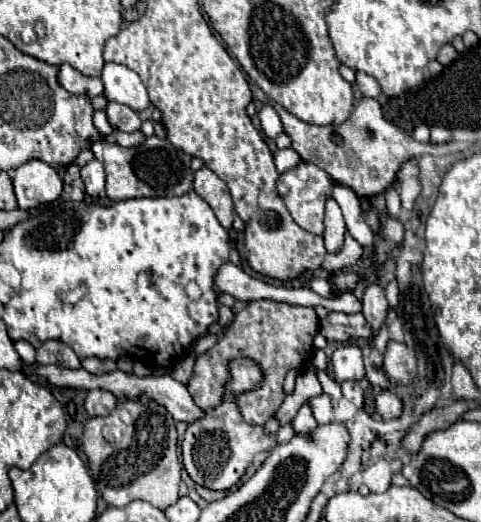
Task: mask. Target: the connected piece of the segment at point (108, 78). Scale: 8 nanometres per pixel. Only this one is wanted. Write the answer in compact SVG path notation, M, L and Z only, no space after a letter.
M106 63L102 71L102 83L104 83L104 97L108 101L128 105L134 111L144 111L150 105L142 79L138 77L138 73L134 73L124 65Z

